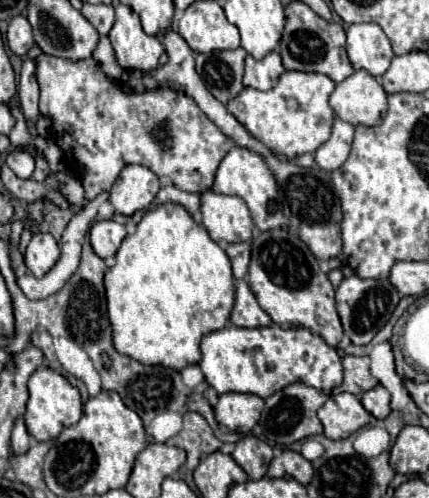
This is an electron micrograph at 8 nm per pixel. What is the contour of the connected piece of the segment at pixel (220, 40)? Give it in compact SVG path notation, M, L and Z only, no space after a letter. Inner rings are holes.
M217 1L191 3L179 19L177 29L197 53L237 49L241 43L237 27L227 21L223 7Z

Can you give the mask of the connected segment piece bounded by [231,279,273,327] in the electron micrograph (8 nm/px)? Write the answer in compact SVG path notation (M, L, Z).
M241 279L235 283L237 291L235 291L235 305L231 311L231 323L237 327L267 327L273 325L273 321L269 319L269 315L259 307L253 291L249 289L249 285Z

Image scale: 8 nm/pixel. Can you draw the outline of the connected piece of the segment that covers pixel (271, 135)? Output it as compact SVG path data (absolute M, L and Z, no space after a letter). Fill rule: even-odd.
M285 71L279 77L279 83L269 91L245 87L227 103L227 111L271 151L283 153L287 157L297 157L303 153L315 153L317 147L329 139L333 125L329 95L333 89L335 83L321 73Z

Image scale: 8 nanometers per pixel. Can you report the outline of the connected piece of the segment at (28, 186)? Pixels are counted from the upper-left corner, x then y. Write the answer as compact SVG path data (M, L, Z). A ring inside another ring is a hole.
M1 165L1 181L13 197L23 199L27 203L33 203L45 195L41 183L31 181L31 179L19 179L7 165Z

